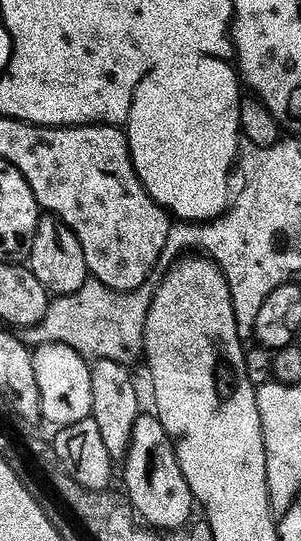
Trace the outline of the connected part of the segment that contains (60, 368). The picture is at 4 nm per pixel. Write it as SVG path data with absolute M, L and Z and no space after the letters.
M62 343L40 344L34 350L33 360L35 361L36 381L39 382L42 420L46 424L49 422L54 426L53 428L60 429L79 423L79 421L92 416L92 366L88 363L88 360L83 358L77 350L71 349L70 346L63 345Z

